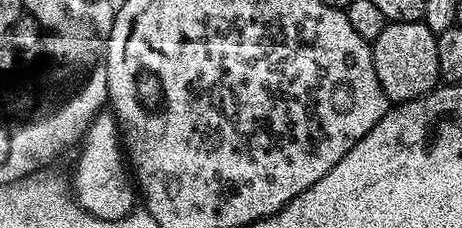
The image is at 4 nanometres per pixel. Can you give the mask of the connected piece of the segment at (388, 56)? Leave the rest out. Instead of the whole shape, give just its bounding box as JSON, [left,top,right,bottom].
[371,22,441,103]

